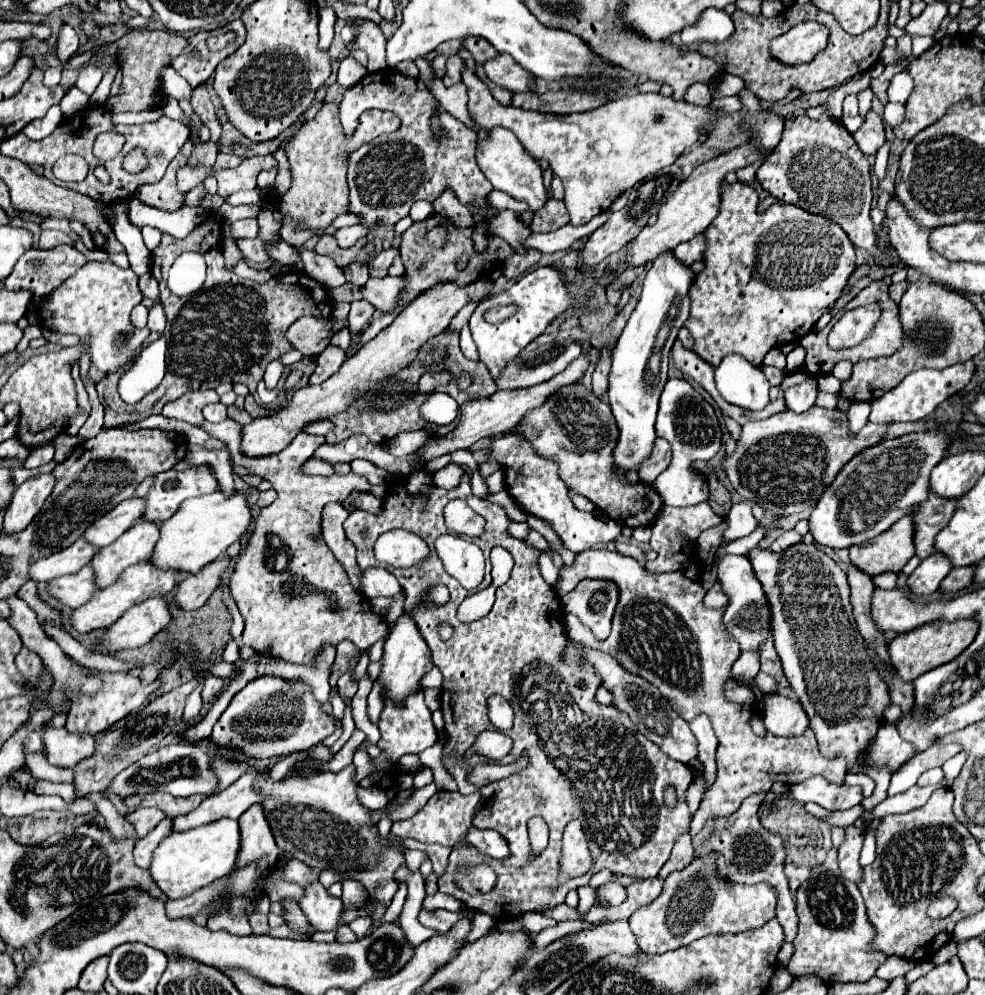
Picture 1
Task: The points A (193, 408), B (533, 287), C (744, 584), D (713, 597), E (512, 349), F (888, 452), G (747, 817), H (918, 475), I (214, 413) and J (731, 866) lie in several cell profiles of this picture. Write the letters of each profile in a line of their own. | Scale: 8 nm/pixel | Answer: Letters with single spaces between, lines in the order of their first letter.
A
B E
C
D
F H
G J
I

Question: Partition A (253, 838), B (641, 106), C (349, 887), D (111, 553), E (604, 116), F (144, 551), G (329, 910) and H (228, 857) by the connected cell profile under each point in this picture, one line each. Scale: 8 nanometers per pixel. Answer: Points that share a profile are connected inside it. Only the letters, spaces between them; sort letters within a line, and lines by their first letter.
A
B E
C
D F
G
H

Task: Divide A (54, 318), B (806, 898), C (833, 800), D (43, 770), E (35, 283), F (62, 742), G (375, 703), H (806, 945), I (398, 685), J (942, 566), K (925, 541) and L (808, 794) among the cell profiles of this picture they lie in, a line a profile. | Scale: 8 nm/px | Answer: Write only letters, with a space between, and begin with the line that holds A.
A
B H
C L
D
E
F
G
I
J
K

